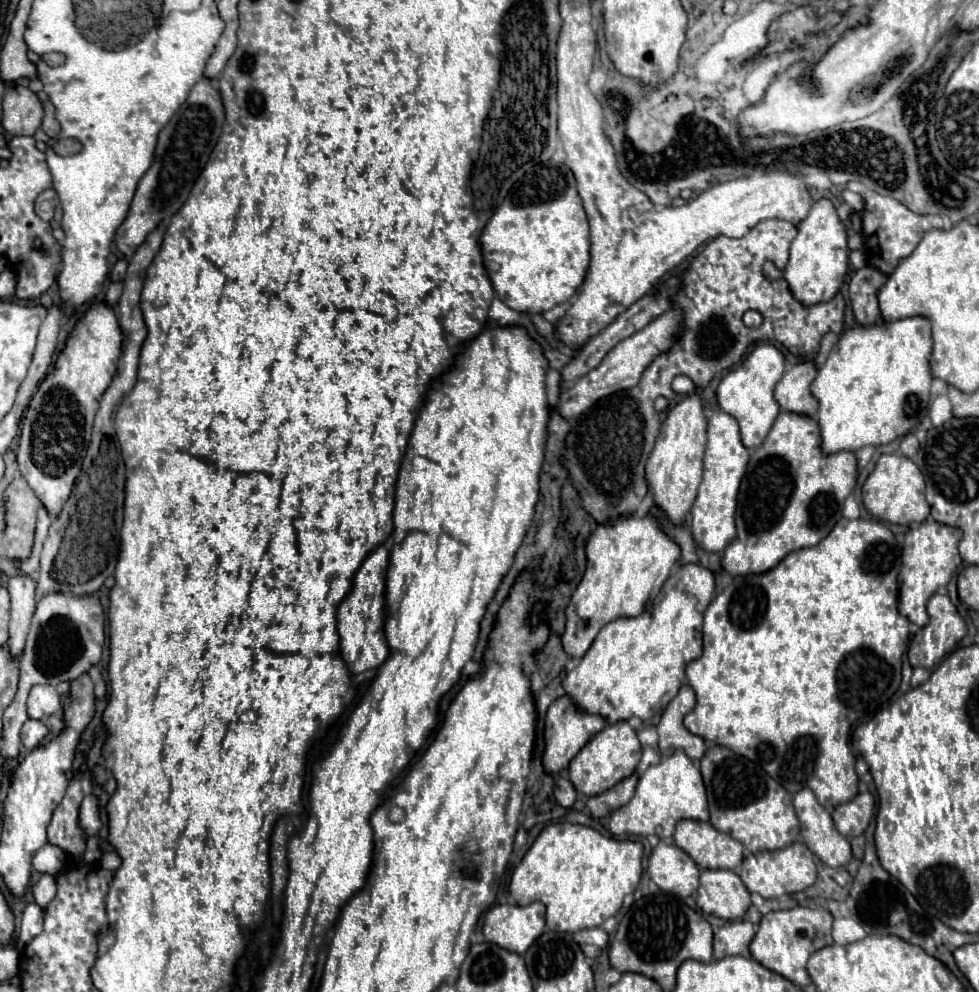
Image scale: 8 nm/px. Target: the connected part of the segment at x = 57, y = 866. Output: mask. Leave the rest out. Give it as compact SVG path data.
M52 843L44 845L44 847L36 853L36 857L34 857L34 861L32 861L32 867L34 867L36 871L40 871L40 873L50 873L50 875L60 873L60 871L64 869L64 865L66 865L66 853L64 853L60 847L54 847Z

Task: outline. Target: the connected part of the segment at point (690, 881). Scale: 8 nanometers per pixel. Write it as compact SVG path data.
M660 841L648 857L648 875L662 891L688 897L698 889L700 869L680 847Z

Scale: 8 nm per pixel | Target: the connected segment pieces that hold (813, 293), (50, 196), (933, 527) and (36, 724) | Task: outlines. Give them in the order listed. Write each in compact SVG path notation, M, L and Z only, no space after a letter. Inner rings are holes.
M830 199L814 201L808 217L798 225L798 235L790 245L790 261L784 269L784 277L794 297L806 305L830 301L844 281L848 253L848 231L836 213L836 207Z
M46 189L44 193L40 193L40 197L36 199L36 213L40 219L50 221L54 217L54 209L58 205L58 195L54 189Z
M932 517L920 525L910 527L904 537L902 569L898 575L898 597L900 597L898 609L918 627L924 627L928 623L928 613L926 613L928 599L936 593L938 587L948 585L952 573L958 569L956 559L958 559L958 541L960 539L962 539L960 529L938 523ZM902 583L904 583L904 595L902 595Z
M28 719L22 725L22 733L20 733L26 749L38 747L46 735L48 735L48 727L44 725L44 721L38 721L38 719Z

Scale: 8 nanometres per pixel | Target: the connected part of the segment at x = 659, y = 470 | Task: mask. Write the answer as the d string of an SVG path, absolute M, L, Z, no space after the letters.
M686 395L678 401L662 423L656 445L646 463L646 479L650 483L654 501L664 509L666 517L672 523L682 523L694 503L694 495L698 491L698 483L702 481L702 457L706 449L706 425L708 419L704 415L702 399L694 395Z

